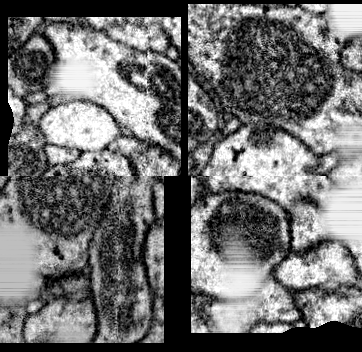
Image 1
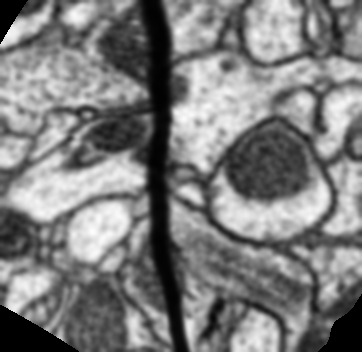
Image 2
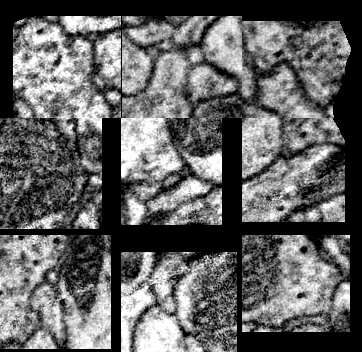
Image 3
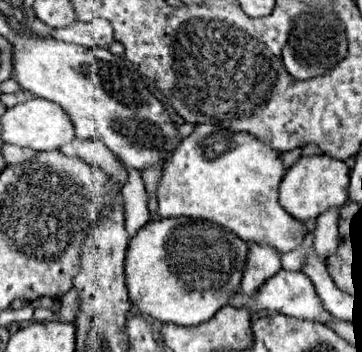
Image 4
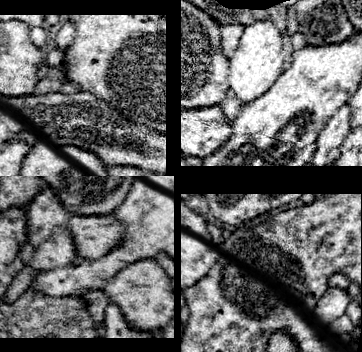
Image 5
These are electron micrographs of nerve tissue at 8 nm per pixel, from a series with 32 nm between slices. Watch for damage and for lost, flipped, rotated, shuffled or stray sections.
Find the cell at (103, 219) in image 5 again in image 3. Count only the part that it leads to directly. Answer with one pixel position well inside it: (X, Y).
(204, 80)

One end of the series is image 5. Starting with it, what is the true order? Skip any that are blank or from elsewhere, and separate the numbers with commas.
5, 1, 2, 3, 4

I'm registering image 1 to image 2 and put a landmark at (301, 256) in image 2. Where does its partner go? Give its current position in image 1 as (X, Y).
(155, 311)

